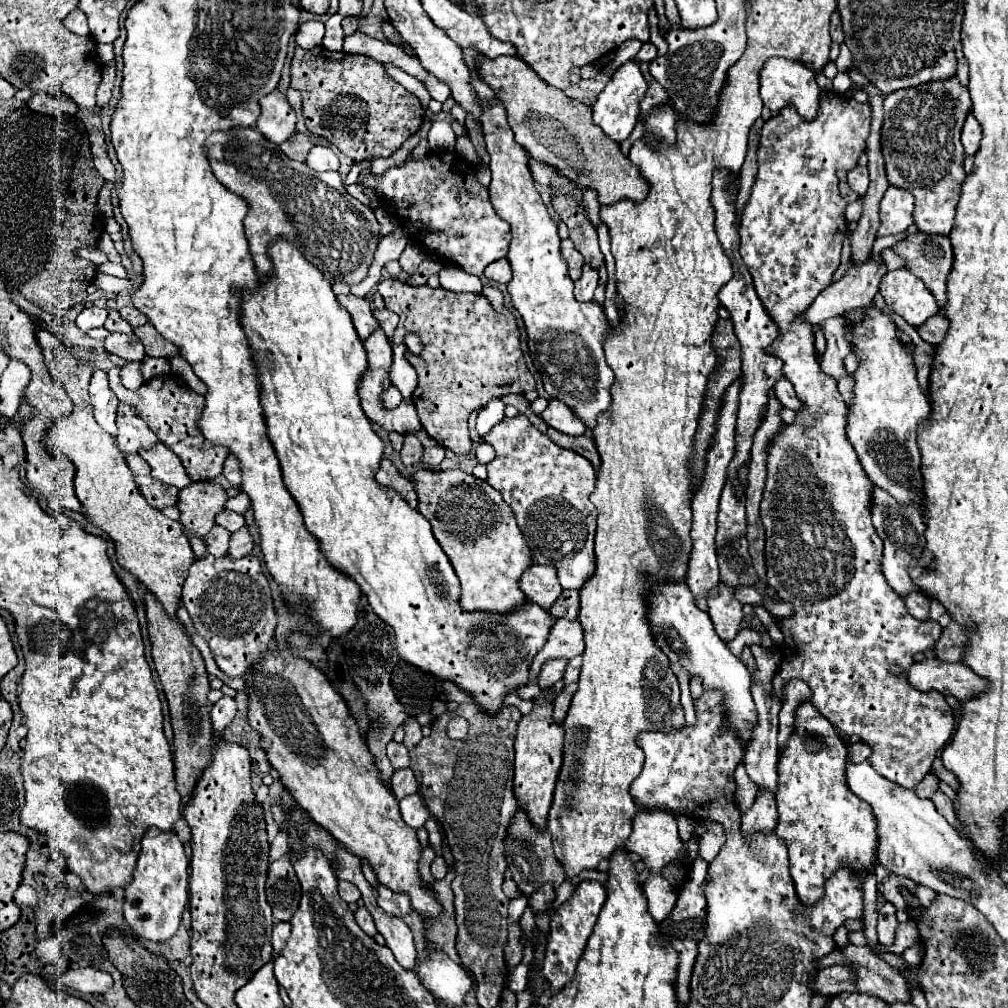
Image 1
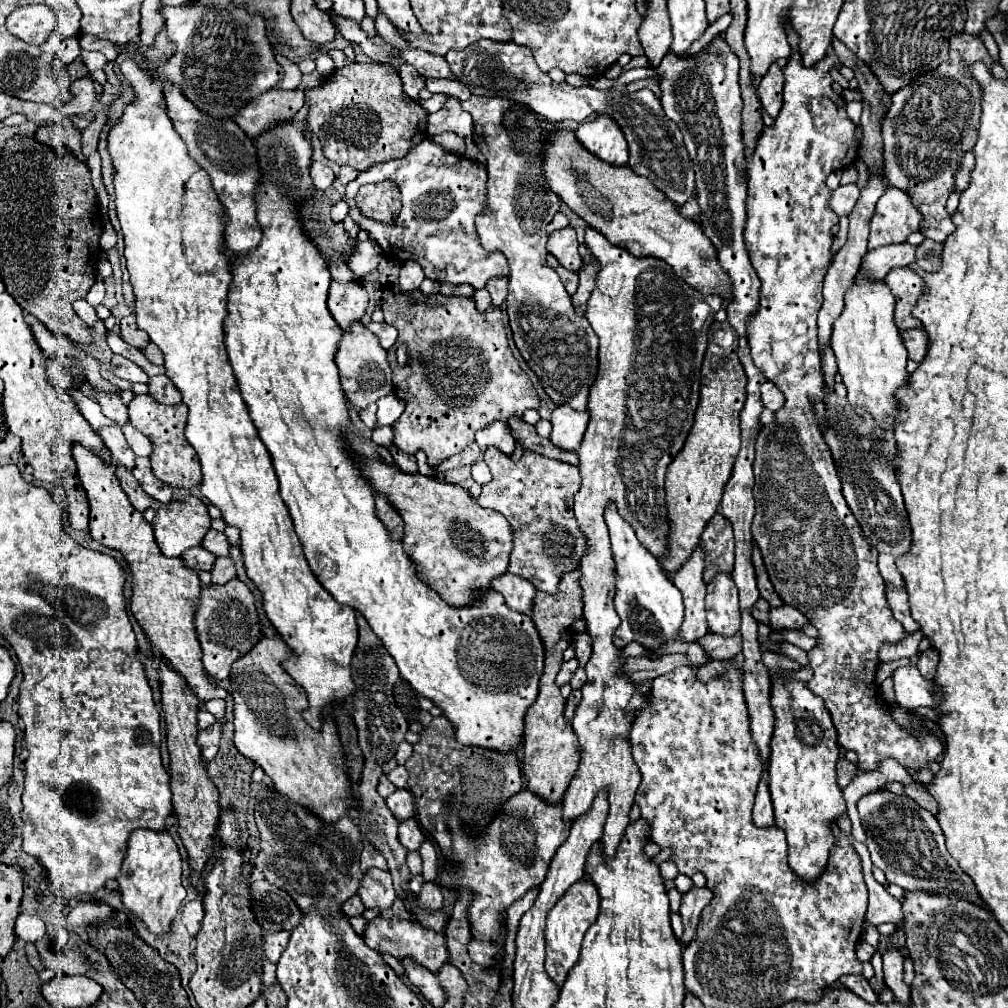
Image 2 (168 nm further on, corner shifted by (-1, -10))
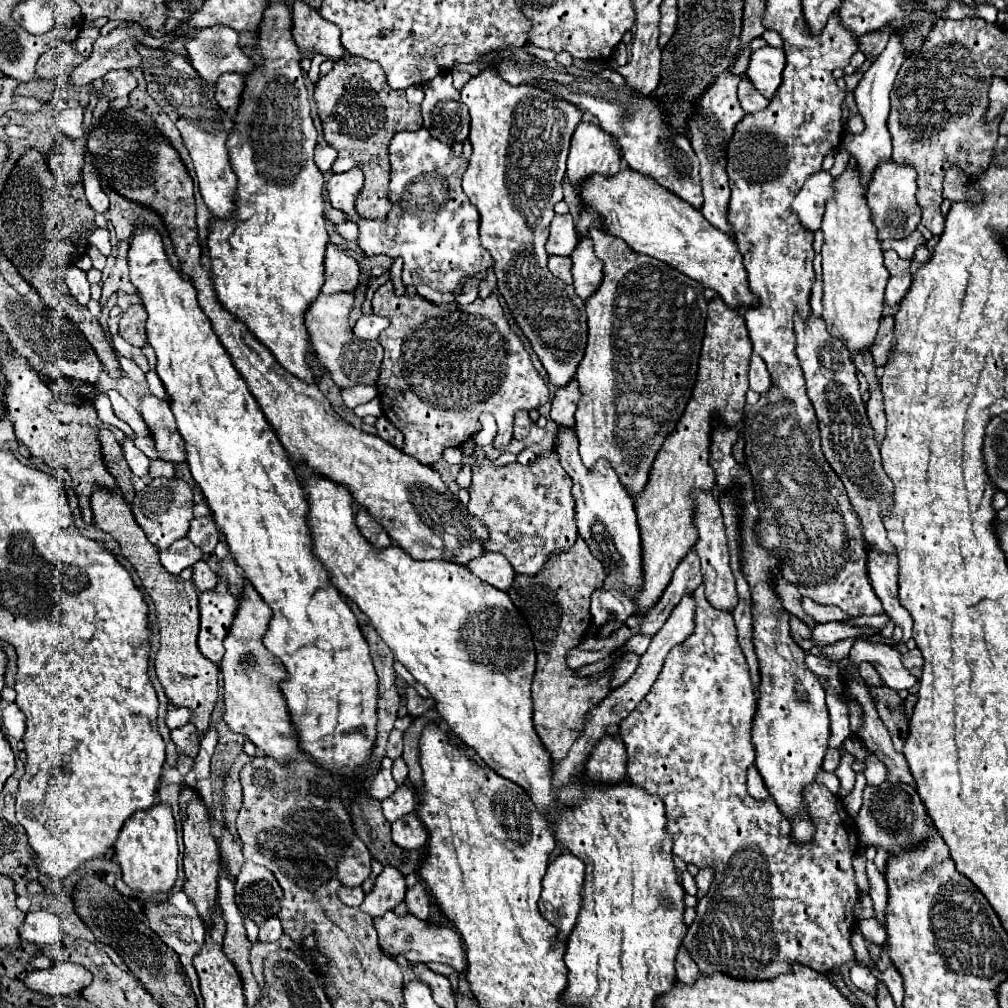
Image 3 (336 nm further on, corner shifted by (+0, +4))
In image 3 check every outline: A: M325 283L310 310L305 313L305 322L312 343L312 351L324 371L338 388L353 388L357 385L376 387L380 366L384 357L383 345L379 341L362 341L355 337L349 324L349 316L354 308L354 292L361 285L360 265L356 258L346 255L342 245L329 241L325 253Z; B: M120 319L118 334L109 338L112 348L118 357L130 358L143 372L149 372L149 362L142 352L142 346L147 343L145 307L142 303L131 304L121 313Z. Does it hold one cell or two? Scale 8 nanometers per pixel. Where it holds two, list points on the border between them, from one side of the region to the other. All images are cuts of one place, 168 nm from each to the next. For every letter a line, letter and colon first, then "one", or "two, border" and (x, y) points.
A: two, border (321, 293), (337, 294), (340, 291), (346, 291), (353, 294)
B: two, border (118, 334), (130, 343), (141, 348)

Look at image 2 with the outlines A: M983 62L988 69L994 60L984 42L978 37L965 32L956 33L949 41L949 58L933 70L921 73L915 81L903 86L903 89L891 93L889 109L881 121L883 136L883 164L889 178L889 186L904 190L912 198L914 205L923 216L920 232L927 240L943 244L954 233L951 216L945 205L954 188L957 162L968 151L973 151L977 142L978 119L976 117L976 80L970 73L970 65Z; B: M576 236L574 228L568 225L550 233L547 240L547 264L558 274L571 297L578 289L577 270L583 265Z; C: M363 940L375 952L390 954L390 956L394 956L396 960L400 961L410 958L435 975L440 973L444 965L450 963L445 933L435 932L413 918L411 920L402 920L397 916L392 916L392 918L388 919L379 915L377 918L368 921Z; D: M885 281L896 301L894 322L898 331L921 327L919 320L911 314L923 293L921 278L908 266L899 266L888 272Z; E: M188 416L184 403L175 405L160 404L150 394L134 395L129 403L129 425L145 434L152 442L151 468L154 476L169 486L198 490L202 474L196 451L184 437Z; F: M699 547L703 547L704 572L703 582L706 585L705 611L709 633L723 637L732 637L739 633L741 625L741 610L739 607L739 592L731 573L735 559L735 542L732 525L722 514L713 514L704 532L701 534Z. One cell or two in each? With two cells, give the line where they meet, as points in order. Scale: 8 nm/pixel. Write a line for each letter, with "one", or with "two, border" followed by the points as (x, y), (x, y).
A: one
B: two, border (548, 255), (552, 255), (566, 268), (576, 271)
C: one
D: one
E: one
F: two, border (730, 573), (718, 572), (706, 585)

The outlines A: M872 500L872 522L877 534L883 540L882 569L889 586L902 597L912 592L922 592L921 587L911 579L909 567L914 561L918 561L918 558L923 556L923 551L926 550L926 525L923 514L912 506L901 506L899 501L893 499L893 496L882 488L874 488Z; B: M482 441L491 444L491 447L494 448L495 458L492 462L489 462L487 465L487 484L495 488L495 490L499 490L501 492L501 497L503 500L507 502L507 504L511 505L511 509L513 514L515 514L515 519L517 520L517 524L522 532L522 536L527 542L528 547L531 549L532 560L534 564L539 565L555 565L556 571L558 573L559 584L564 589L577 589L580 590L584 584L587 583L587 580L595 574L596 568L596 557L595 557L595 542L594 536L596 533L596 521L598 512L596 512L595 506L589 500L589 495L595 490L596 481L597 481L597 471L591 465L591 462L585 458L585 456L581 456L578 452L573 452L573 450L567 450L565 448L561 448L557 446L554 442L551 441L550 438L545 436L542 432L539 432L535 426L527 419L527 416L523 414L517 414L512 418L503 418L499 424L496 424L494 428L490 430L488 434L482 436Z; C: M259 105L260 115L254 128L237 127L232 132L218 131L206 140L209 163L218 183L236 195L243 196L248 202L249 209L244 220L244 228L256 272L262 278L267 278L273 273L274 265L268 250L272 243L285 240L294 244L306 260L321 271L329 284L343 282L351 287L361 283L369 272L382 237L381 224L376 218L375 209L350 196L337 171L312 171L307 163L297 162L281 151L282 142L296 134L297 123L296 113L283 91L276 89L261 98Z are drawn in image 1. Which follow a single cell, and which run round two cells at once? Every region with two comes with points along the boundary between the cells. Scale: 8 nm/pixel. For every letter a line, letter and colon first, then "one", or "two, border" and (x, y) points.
A: one
B: one
C: two, border (254, 127), (271, 142), (279, 145)

